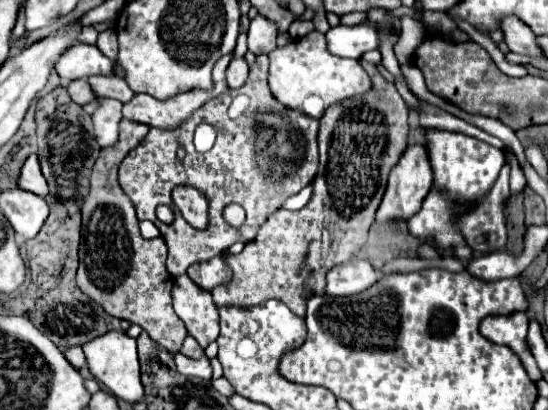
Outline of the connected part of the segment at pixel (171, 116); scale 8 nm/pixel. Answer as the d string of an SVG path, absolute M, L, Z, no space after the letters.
M228 54L228 56L224 56L222 60L216 62L214 72L218 72L218 84L214 84L212 90L188 90L188 92L176 94L176 96L166 98L166 100L152 98L150 94L134 94L134 98L132 98L128 104L124 104L124 118L134 120L134 122L140 122L140 124L146 124L146 126L162 128L162 130L172 130L172 128L176 128L184 118L188 118L194 110L198 110L206 100L216 98L216 96L220 96L224 90L226 91L226 89L228 89L226 68L228 68L230 60L232 60L232 54Z

